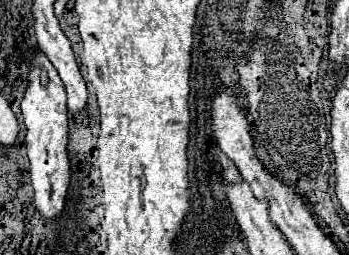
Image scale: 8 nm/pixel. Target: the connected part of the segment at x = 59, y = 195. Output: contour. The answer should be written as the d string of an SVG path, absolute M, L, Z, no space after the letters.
M43 52L33 56L33 66L29 72L29 86L21 100L23 124L25 124L25 146L31 162L31 182L33 182L33 204L45 222L59 218L67 204L67 192L71 184L71 160L67 152L67 106L63 82L59 82L57 70L51 66Z

